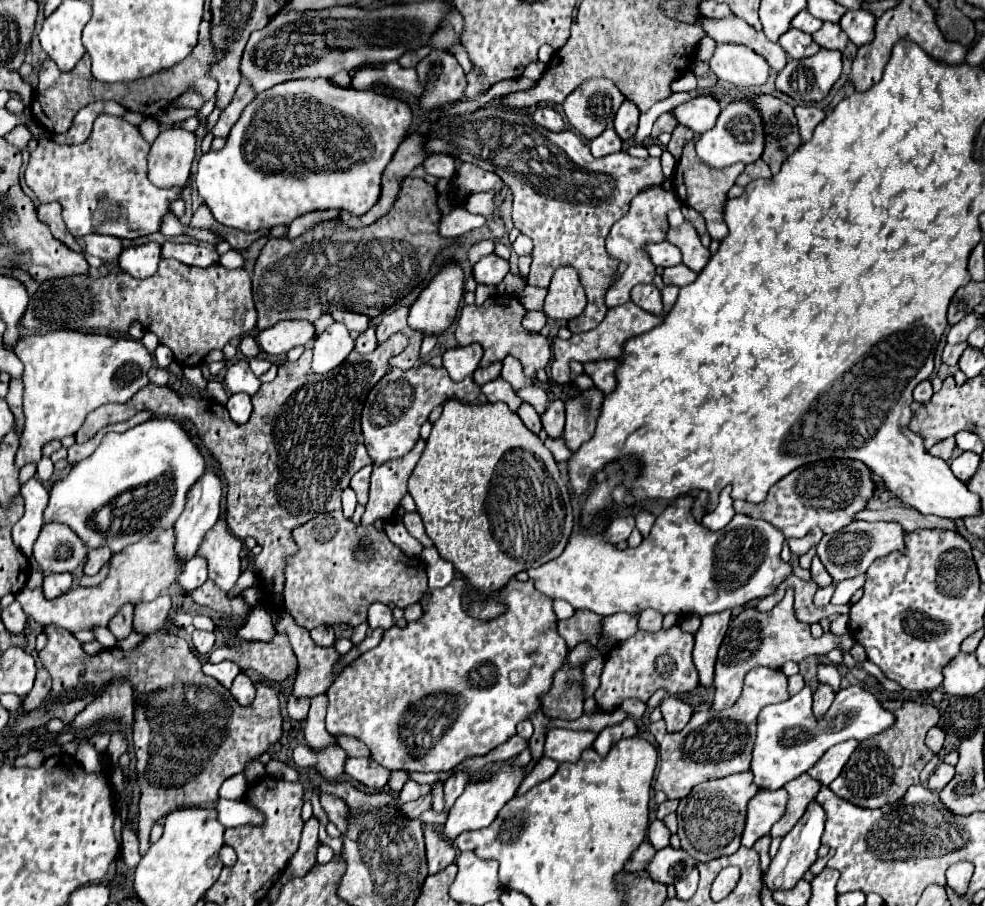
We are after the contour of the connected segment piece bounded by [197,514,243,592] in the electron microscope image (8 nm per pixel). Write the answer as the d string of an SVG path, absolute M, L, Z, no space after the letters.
M221 514L217 524L209 530L209 534L205 534L197 550L197 556L207 560L209 578L223 592L231 590L241 574L239 570L241 568L241 560L239 560L241 548L243 548L243 542L229 532L227 518L225 514Z

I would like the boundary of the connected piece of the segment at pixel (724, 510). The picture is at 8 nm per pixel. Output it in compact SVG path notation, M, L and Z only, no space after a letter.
M723 488L721 490L721 496L719 496L719 502L715 506L713 512L709 512L705 518L703 518L703 524L709 528L709 530L721 530L725 528L731 518L735 516L735 510L733 510L733 498L729 496L731 494L731 488Z

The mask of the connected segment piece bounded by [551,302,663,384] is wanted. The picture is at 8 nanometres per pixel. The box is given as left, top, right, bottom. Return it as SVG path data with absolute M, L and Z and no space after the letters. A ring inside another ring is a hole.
M627 302L627 304L621 304L621 306L615 306L615 308L609 308L607 316L603 318L603 322L589 330L589 332L581 332L581 334L573 334L569 340L561 340L561 338L555 338L553 342L553 362L551 362L551 378L559 384L563 382L569 382L571 378L571 372L569 372L569 362L571 360L579 360L581 364L583 362L593 362L593 360L609 360L609 358L619 358L621 352L623 352L623 342L629 340L631 336L639 336L651 328L655 328L659 322L663 322L661 316L653 316L653 314L647 314L645 310L637 308L637 304L633 302Z

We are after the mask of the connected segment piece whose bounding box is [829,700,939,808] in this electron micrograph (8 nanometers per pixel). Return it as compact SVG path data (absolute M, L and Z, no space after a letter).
M883 700L881 704L895 716L895 724L861 740L841 774L829 784L839 798L863 808L881 808L889 802L901 800L907 788L919 782L919 772L933 758L933 752L925 746L925 734L939 722L937 708L911 700Z

